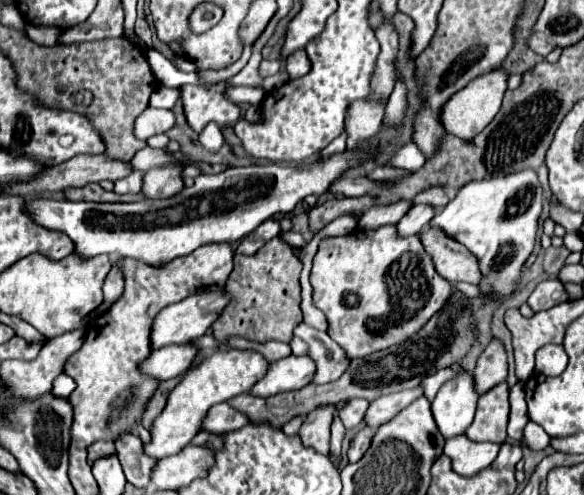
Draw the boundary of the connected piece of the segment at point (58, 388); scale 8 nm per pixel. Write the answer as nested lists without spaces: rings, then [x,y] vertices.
[[[63,372],[53,381],[53,393],[57,393],[59,397],[69,397],[73,389],[75,389],[73,379]]]

